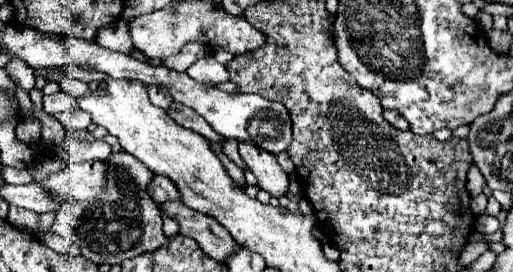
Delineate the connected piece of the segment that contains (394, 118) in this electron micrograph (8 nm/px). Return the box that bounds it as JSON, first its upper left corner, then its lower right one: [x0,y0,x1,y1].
[383,110,409,130]

